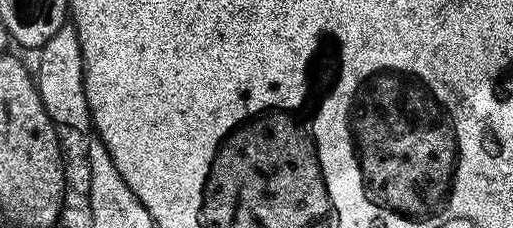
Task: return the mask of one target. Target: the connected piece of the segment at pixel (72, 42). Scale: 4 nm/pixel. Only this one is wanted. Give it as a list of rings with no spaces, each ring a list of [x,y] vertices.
[[[71,22],[55,32],[38,51],[39,62],[35,67],[37,92],[44,109],[58,127],[77,130],[82,134],[92,129],[90,107],[87,106],[86,88],[83,86],[82,47],[79,46],[77,28]]]

